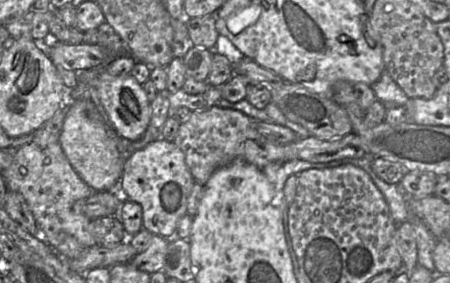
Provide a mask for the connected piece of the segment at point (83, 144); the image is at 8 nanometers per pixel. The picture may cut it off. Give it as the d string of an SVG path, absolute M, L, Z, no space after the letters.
M78 99L69 107L63 121L59 144L72 168L93 190L109 192L119 187L125 160L115 142L108 136L105 124L90 99Z

